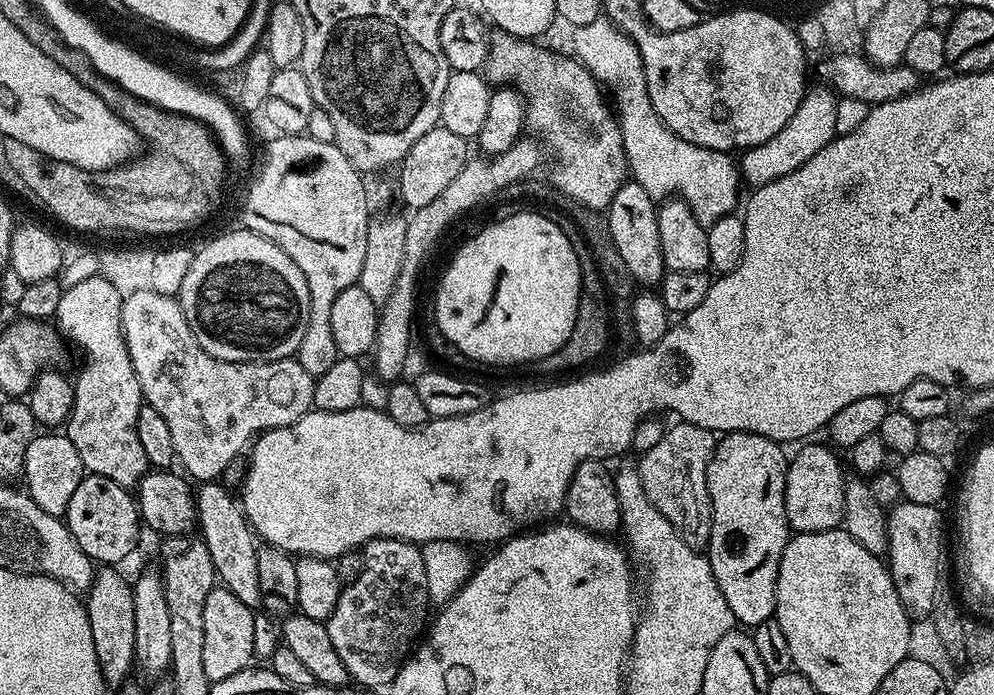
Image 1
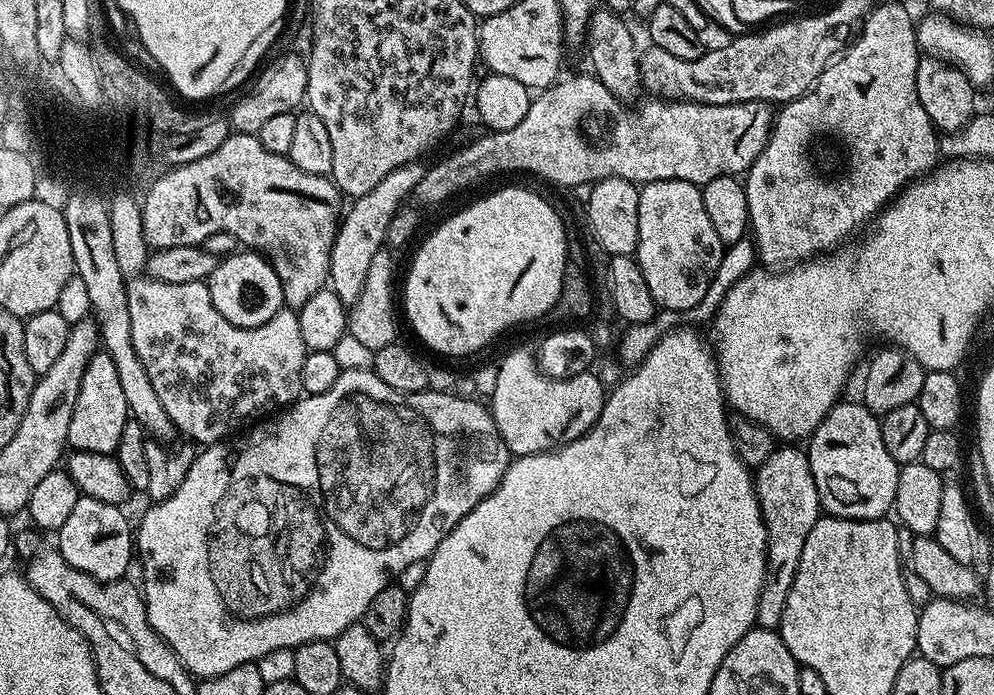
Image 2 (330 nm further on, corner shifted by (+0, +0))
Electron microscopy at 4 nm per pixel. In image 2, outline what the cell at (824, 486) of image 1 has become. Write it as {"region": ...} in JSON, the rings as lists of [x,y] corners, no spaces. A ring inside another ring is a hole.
{"region":[[[837,403],[806,444],[820,507],[844,520],[882,520],[893,511],[901,465],[890,458],[882,442],[880,420],[863,403]]]}

